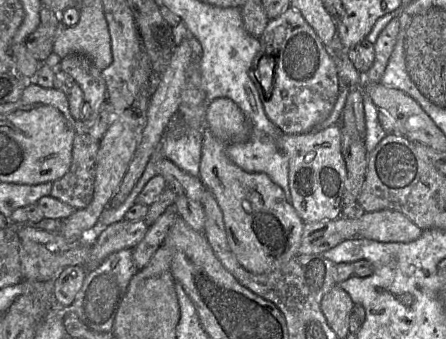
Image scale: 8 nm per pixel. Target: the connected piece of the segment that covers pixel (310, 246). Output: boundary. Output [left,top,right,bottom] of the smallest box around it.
[298,210,422,255]

